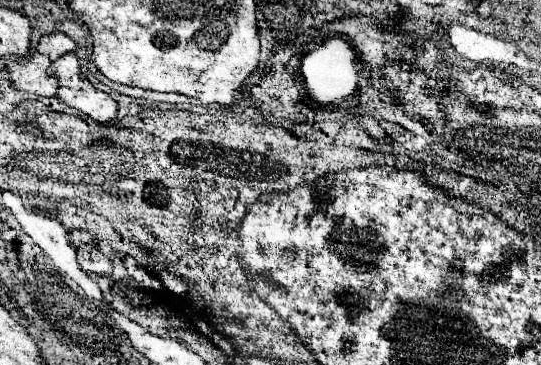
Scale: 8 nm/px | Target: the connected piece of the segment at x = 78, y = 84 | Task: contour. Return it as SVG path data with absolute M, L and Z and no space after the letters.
M65 53L61 59L51 63L51 73L59 79L57 97L67 105L75 107L83 115L89 115L97 123L107 123L117 117L117 101L87 81L75 53Z

